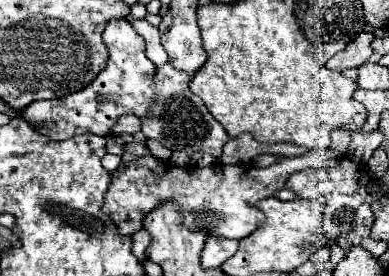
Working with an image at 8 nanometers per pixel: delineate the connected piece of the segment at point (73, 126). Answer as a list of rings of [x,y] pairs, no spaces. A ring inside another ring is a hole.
[[[111,20],[103,32],[103,40],[109,48],[109,62],[97,78],[79,92],[67,94],[57,100],[41,100],[29,104],[23,114],[25,120],[39,128],[47,128],[45,134],[51,140],[67,140],[77,134],[97,134],[109,136],[113,134],[113,126],[125,114],[135,114],[139,118],[147,116],[153,104],[153,78],[157,66],[145,56],[145,40],[135,32],[135,28],[127,20]]]

